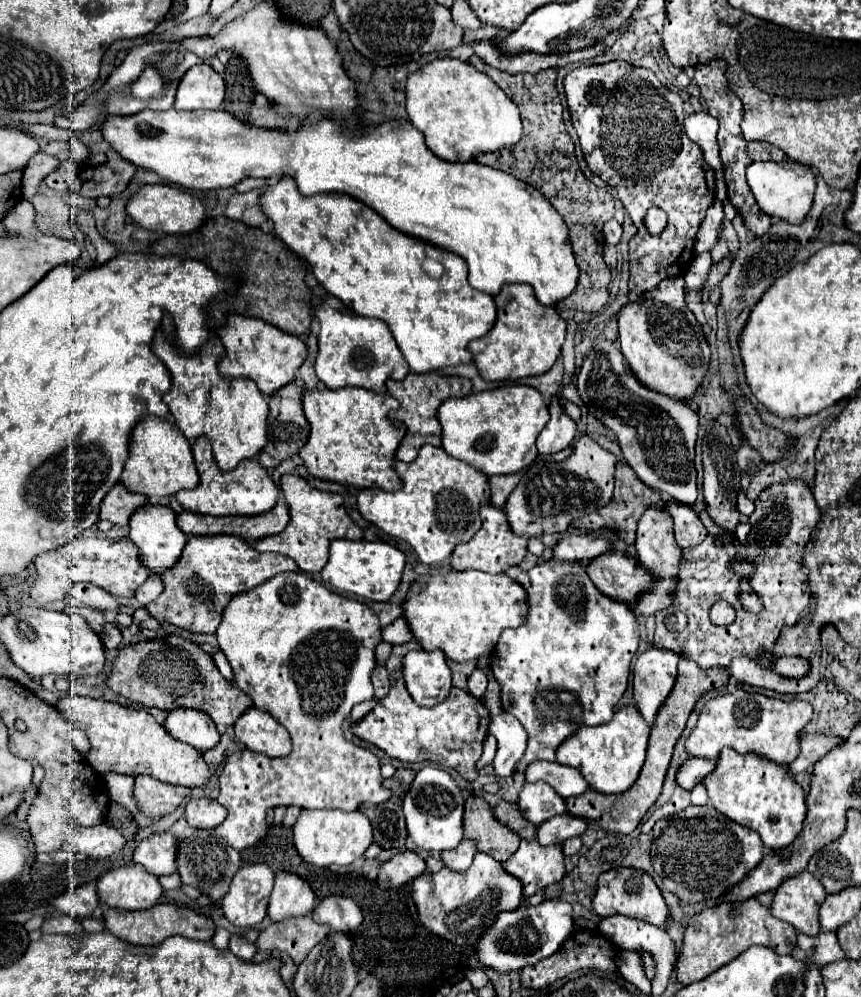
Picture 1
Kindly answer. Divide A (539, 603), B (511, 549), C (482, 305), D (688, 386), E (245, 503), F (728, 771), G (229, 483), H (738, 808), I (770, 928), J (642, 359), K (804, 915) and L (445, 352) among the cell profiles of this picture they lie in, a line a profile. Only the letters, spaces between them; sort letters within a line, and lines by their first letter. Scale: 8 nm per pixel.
A
B
C L
D J
E G
F H
I
K

